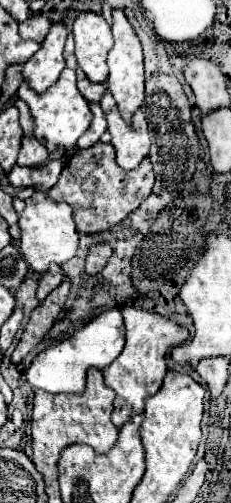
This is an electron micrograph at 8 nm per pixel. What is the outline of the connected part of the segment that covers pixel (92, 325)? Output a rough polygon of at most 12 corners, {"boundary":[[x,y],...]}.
{"boundary":[[117,307],[41,351],[25,371],[33,389],[83,393],[89,367],[123,351]]}

